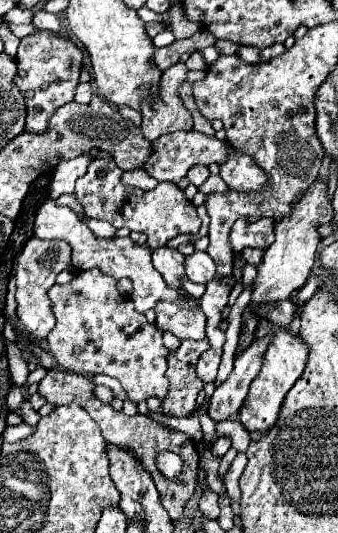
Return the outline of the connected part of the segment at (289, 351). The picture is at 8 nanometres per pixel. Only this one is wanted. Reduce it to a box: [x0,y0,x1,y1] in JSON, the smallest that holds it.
[240,320,308,432]

